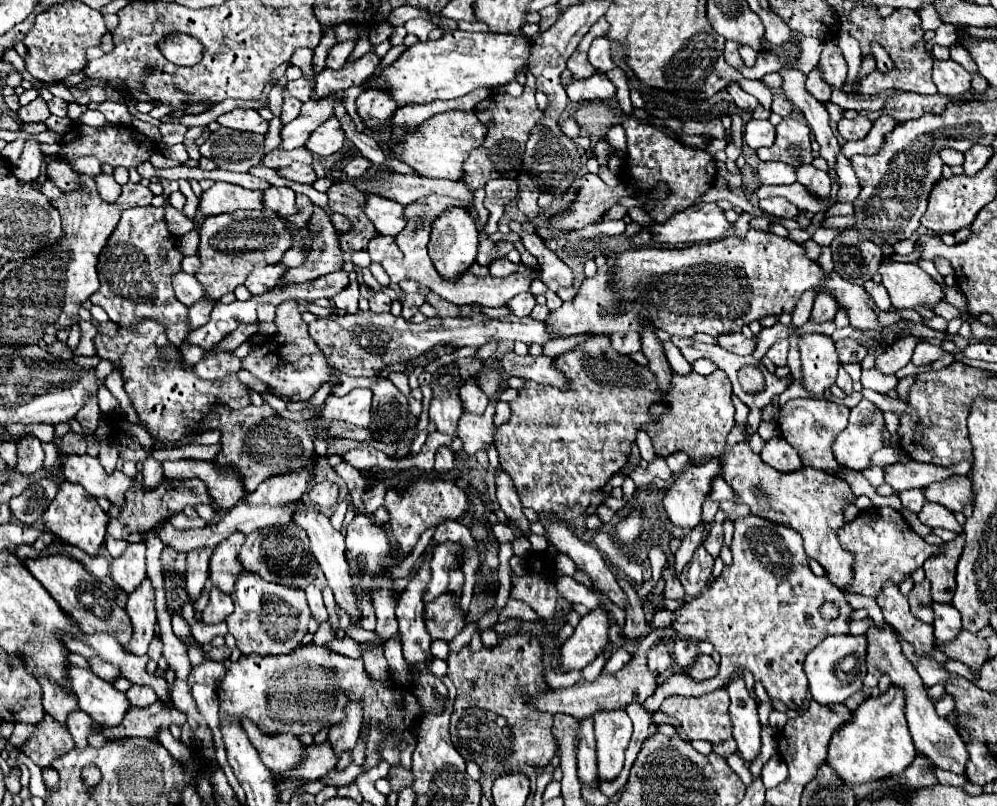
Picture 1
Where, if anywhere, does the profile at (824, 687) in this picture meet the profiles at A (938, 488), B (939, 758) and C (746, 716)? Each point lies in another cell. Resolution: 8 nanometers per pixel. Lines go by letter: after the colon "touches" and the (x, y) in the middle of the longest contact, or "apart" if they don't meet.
A: apart
B: touches (865, 661)
C: apart

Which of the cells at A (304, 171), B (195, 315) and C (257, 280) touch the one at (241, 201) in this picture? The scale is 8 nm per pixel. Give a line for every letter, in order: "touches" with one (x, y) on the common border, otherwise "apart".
A: apart
B: touches (232, 211)
C: apart

